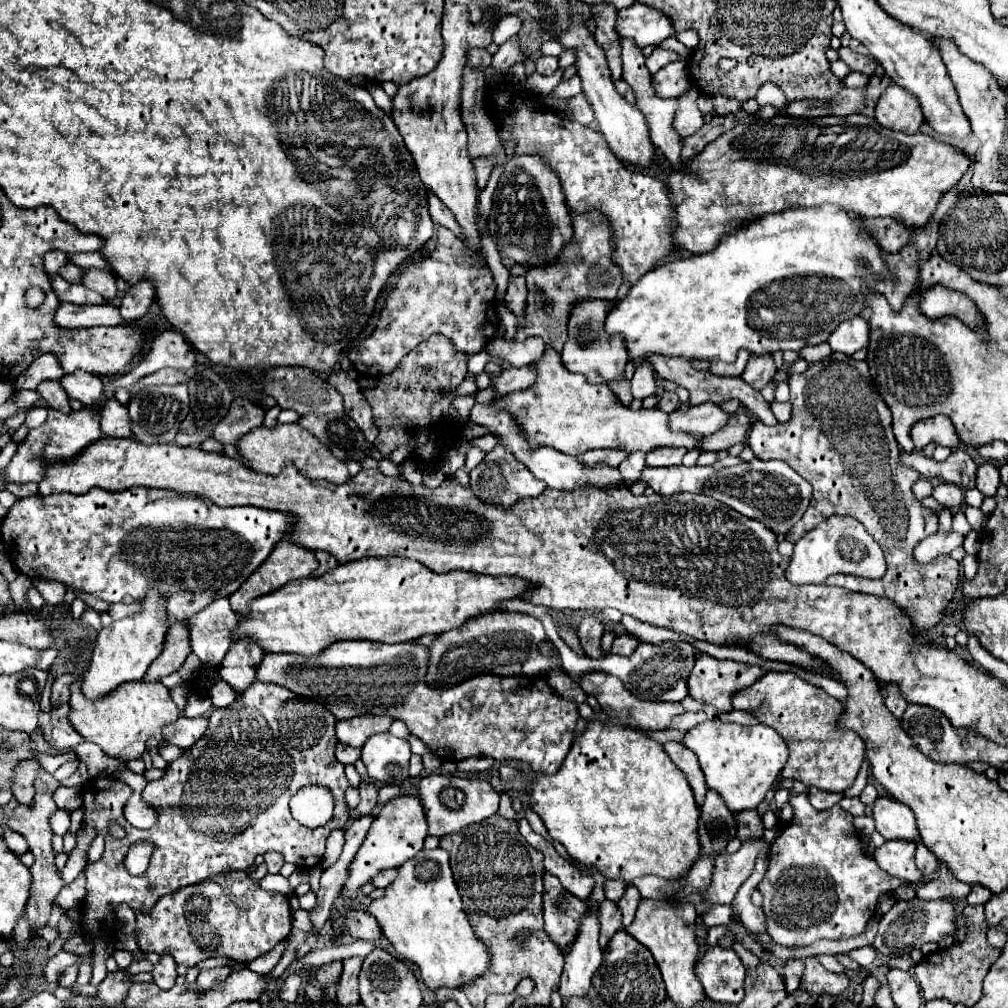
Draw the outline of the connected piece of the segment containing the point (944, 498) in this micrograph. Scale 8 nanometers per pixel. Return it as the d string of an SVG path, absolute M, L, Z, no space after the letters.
M939 483L931 497L935 501L939 501L941 505L963 505L963 489L959 489L957 485L951 483Z

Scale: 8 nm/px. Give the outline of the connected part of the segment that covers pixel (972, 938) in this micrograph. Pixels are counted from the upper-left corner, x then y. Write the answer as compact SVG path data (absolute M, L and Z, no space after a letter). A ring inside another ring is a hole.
M967 905L963 909L967 917L967 939L955 945L955 955L951 955L951 947L937 949L921 959L915 967L915 979L921 985L923 997L931 999L949 999L951 1003L963 1003L965 1007L973 1007L981 997L981 983L989 967L999 957L999 949L987 943L987 919L983 913L983 905Z

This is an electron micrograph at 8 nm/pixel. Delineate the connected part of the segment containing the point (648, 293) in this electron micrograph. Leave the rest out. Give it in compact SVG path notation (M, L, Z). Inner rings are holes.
M821 205L821 207L809 207L809 209L787 209L783 213L775 213L771 217L761 217L759 221L751 221L751 225L743 225L741 229L735 229L735 233L727 233L723 241L713 251L701 253L701 255L691 255L687 259L677 259L671 263L665 263L661 267L651 269L645 273L639 283L631 285L625 297L617 299L615 305L609 309L607 319L605 319L605 331L609 335L623 335L625 347L629 351L629 357L637 363L647 361L647 355L665 355L665 357L687 357L687 359L703 359L703 361L735 361L735 355L739 349L747 349L753 355L771 355L775 351L801 351L807 345L819 345L829 339L829 335L835 331L835 327L841 321L847 321L855 315L865 305L863 293L861 293L861 281L867 279L869 283L877 281L879 277L891 277L885 261L883 261L883 251L881 247L865 233L859 233L859 221L857 217L847 215L835 205ZM863 259L865 267L859 267L857 261Z

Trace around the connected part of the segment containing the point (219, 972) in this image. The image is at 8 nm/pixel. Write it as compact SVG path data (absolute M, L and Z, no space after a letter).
M215 967L215 969L203 969L195 981L195 987L197 991L207 991L207 989L213 989L217 987L219 983L223 983L231 973L231 967Z

